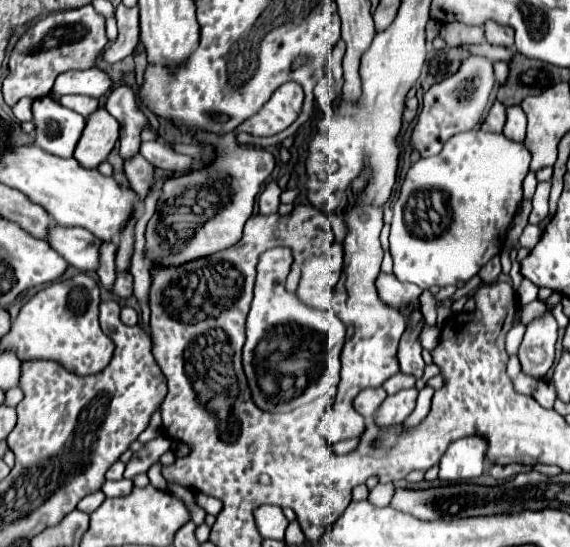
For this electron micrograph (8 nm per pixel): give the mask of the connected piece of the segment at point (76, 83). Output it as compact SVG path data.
M91 67L85 71L65 71L57 77L53 93L55 95L91 95L101 97L107 95L113 89L113 81L107 77L107 73Z

